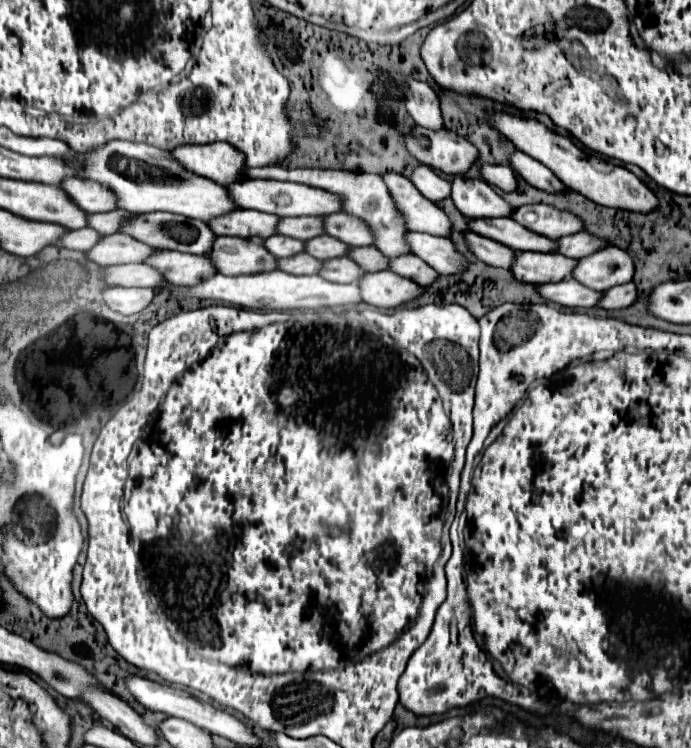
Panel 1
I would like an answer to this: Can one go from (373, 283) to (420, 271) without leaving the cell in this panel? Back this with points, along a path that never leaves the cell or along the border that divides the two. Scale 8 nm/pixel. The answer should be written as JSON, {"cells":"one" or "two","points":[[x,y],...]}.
{"cells":"two","points":[[389,269],[392,270],[392,272],[399,274],[400,276],[404,276],[404,278],[414,280],[416,284],[419,284],[424,288]]}

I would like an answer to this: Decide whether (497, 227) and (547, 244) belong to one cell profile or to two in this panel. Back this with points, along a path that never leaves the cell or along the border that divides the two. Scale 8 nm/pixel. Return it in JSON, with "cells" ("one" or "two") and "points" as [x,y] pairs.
{"cells":"one","points":[[519,242]]}

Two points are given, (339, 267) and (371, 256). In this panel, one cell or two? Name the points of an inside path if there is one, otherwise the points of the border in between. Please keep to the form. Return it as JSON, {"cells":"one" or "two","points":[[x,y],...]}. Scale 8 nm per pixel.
{"cells":"two","points":[[349,255],[349,259],[352,259],[354,260],[354,262],[357,262],[360,265],[360,268],[363,268],[365,270],[365,273]]}

